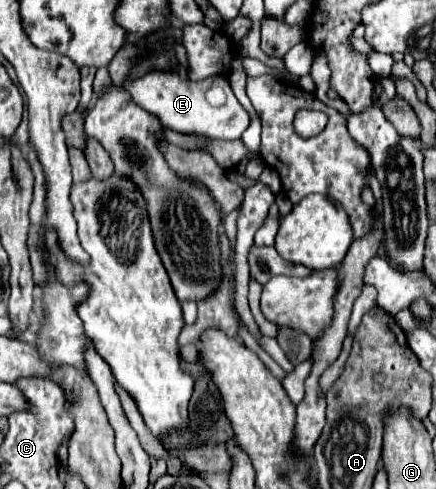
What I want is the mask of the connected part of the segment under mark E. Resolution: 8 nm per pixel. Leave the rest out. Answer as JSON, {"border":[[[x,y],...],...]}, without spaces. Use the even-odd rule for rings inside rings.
{"border":[[[149,69],[145,75],[129,79],[123,83],[125,91],[131,95],[131,99],[143,107],[147,113],[155,115],[161,125],[179,131],[179,133],[197,133],[213,139],[241,139],[243,131],[249,125],[249,113],[241,107],[237,97],[233,95],[229,83],[225,77],[215,77],[215,79],[205,79],[205,81],[185,81],[177,71],[163,71],[163,69]],[[209,87],[221,87],[227,95],[227,101],[221,107],[213,107],[207,103],[205,93]]]}

